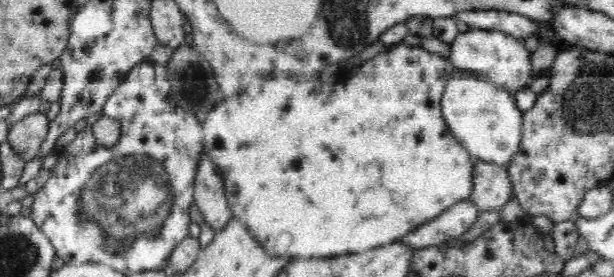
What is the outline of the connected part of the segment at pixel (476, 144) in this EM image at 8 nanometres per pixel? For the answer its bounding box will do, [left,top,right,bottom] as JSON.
[441,69,523,165]

